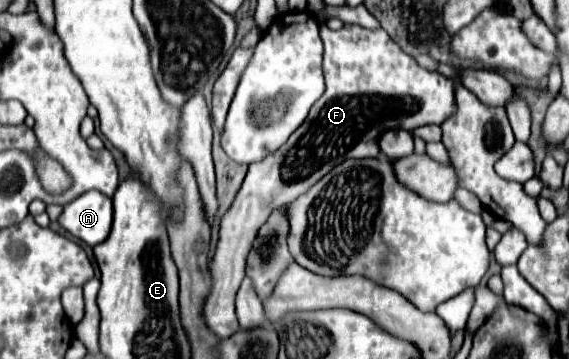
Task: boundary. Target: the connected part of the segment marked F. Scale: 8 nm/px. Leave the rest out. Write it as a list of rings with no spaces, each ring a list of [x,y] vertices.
[[[321,23],[319,31],[325,45],[323,71],[327,89],[323,97],[311,107],[303,125],[283,147],[279,147],[279,151],[249,165],[235,201],[221,217],[217,249],[209,263],[211,293],[203,305],[203,319],[209,331],[223,339],[239,331],[235,295],[245,277],[247,255],[253,241],[275,209],[295,201],[341,161],[351,157],[379,157],[379,137],[385,131],[413,131],[429,123],[439,125],[453,113],[455,83],[435,71],[419,67],[411,55],[399,51],[399,45],[387,31],[369,31],[357,25],[345,25],[339,31],[331,31],[325,23]]]

